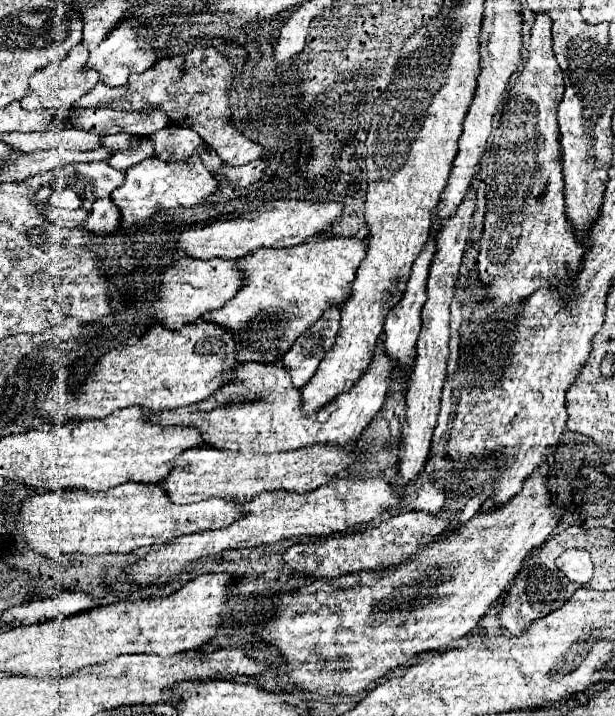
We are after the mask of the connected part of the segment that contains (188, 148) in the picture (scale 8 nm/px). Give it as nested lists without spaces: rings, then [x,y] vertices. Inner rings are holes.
[[[167,126],[155,134],[149,136],[155,142],[155,154],[157,158],[165,162],[185,160],[193,156],[195,148],[203,144],[199,134],[195,134],[191,128],[181,126]]]

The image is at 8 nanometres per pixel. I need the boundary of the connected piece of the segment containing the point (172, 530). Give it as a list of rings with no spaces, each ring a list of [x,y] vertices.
[[[127,482],[106,492],[45,492],[23,502],[17,528],[29,546],[51,558],[63,554],[133,552],[135,548],[167,544],[183,534],[229,526],[239,518],[241,502],[233,498],[207,498],[195,504],[175,504],[161,484]]]

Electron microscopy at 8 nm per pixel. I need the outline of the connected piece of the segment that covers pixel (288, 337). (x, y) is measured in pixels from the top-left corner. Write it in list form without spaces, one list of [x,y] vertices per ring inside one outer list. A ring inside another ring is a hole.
[[[315,236],[299,246],[291,248],[259,248],[255,254],[239,260],[239,270],[245,272],[245,286],[239,294],[217,310],[211,310],[203,320],[227,326],[235,332],[241,348],[237,352],[239,362],[279,362],[291,344],[303,334],[325,310],[325,304],[341,304],[351,294],[351,282],[355,280],[359,262],[365,258],[365,238],[341,238],[341,236]]]

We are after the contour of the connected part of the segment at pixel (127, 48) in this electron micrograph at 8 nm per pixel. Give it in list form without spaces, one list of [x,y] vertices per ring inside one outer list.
[[[153,16],[153,18],[131,18],[131,20],[123,20],[117,28],[113,28],[109,32],[109,36],[89,54],[87,60],[87,68],[95,68],[99,72],[99,80],[105,82],[107,86],[123,86],[127,84],[127,78],[133,72],[143,72],[149,66],[153,66],[153,62],[157,60],[157,48],[145,46],[145,38],[149,40],[149,36],[145,36],[145,28],[141,28],[143,22],[163,22],[165,16]]]

